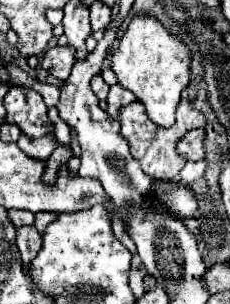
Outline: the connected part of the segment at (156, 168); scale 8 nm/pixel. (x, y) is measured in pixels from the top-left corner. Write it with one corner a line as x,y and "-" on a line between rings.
187,90
183,92
183,100
179,104
179,110
177,110
177,122
171,126
171,128
159,128
155,126
147,114
145,114
145,108
135,100
133,104
125,106
121,110
121,134
127,138
129,146
131,146
131,154
133,158
137,158
143,166
143,170
157,178
157,180
175,180
181,172
181,168
185,166
185,160
177,154
175,150
175,144
179,138
183,138
189,130
193,128
203,128
205,126
205,116
193,108
193,104
189,104
187,100

